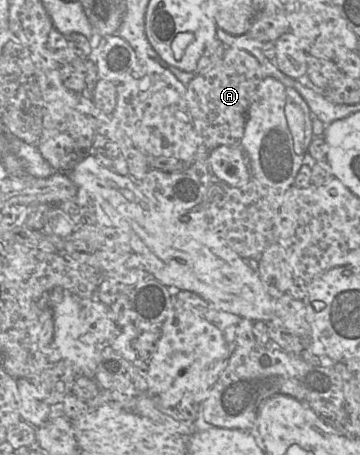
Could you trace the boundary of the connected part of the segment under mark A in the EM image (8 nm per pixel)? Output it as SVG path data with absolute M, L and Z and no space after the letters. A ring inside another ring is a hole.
M226 48L223 58L213 69L200 71L187 86L158 61L138 58L132 71L116 84L117 104L111 116L98 109L93 100L80 94L76 95L76 109L89 119L95 133L119 145L128 165L128 173L141 181L151 169L149 157L175 158L191 163L196 153L197 156L209 156L210 152L219 146L241 147L248 109L253 101L253 94L264 78L265 72L258 60L250 53L235 48Z

